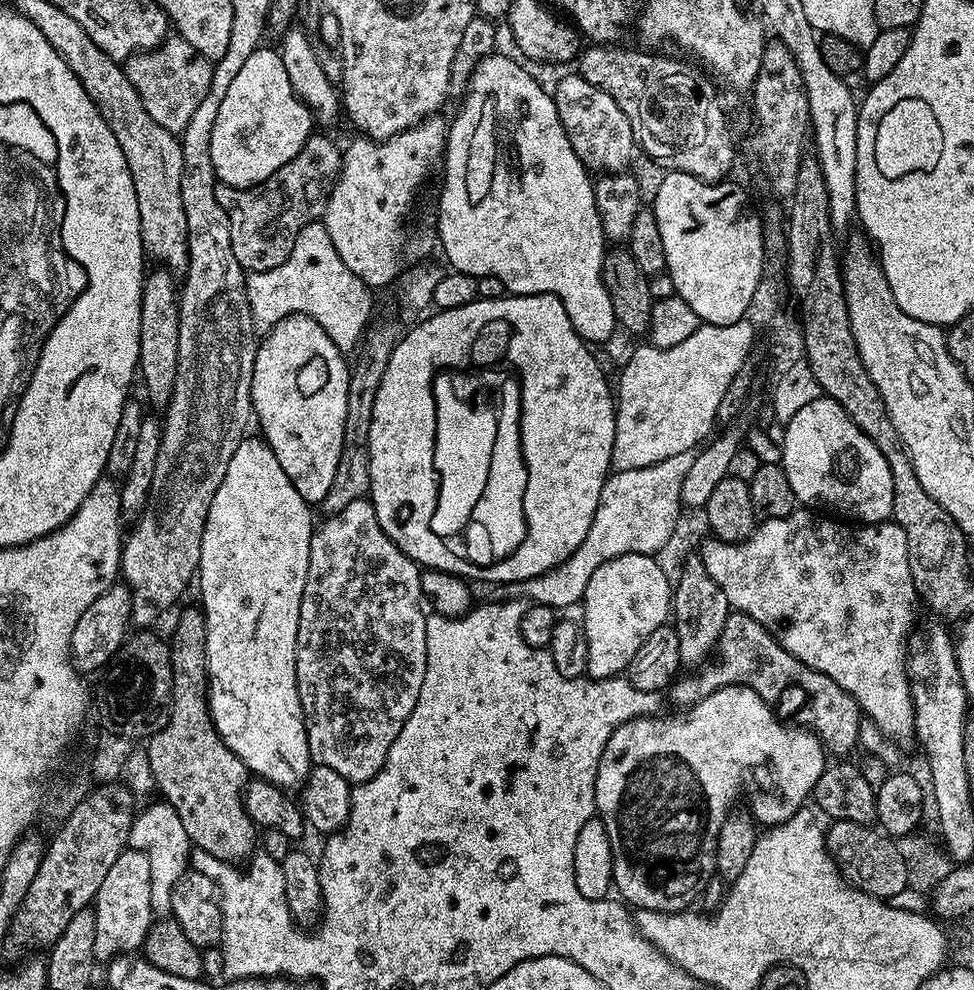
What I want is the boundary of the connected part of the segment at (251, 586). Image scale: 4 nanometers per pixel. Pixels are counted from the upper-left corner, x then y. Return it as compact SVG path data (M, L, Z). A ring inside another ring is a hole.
M249 435L240 443L238 450L234 450L234 458L230 458L230 466L226 466L226 478L222 478L222 486L218 486L218 490L214 494L214 502L210 502L208 521L202 534L198 584L200 580L201 602L199 601L199 603L202 605L204 621L208 627L206 634L208 709L212 712L212 721L222 742L226 742L228 749L244 763L249 773L255 774L261 781L268 781L271 784L280 785L285 790L292 790L295 784L300 786L307 781L310 771L308 731L304 725L304 711L300 705L298 682L296 681L296 651L298 650L302 598L310 570L310 550L314 531L313 509L302 498L302 494L298 494L298 490L294 490L290 478L286 478L286 470L282 470L282 466L278 466L278 458L274 458L274 450L268 445L268 441L259 435L256 436Z

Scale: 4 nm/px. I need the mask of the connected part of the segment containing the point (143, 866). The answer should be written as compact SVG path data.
M124 850L114 862L98 886L94 901L97 918L97 961L112 960L123 952L139 953L144 946L144 939L154 923L154 913L150 906L150 862L146 854Z

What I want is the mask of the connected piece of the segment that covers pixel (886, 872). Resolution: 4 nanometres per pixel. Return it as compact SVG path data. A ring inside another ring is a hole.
M833 820L826 828L828 855L840 869L840 875L849 884L871 896L887 898L902 894L909 888L910 864L904 861L904 856L896 844L899 843L883 831L858 822Z

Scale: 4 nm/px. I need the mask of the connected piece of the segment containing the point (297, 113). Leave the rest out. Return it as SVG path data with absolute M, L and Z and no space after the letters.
M261 46L255 48L246 58L242 70L234 77L234 82L226 90L226 98L222 98L222 106L218 106L218 118L214 118L214 134L210 134L210 158L214 162L216 179L221 184L229 184L232 188L252 188L256 184L266 182L279 168L286 166L298 150L313 135L314 121L312 112L298 97L287 78L281 53L274 47Z

